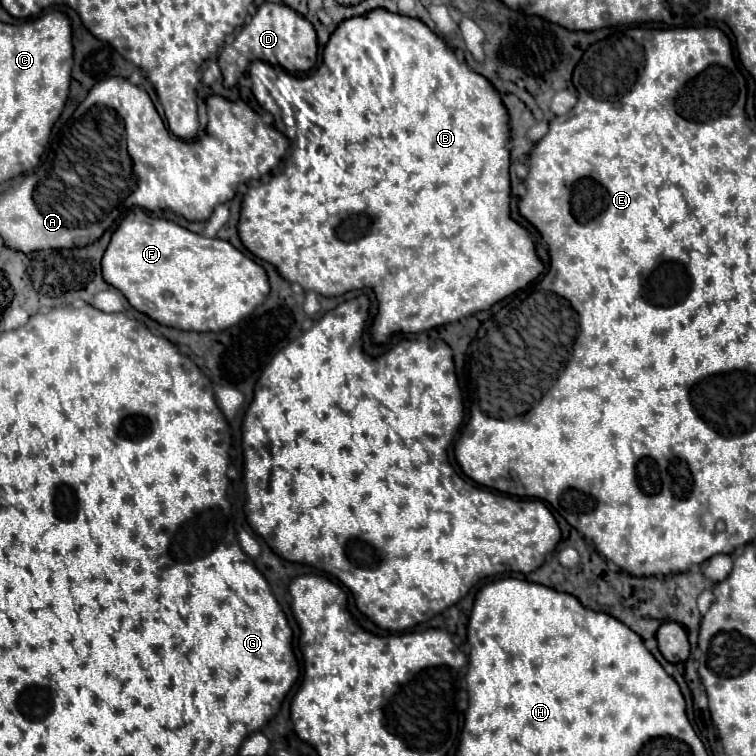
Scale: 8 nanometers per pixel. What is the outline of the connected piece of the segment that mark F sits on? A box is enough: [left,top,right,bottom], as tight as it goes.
[101,208,269,332]

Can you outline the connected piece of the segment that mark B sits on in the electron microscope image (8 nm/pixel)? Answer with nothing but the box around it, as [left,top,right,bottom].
[237,8,543,344]

